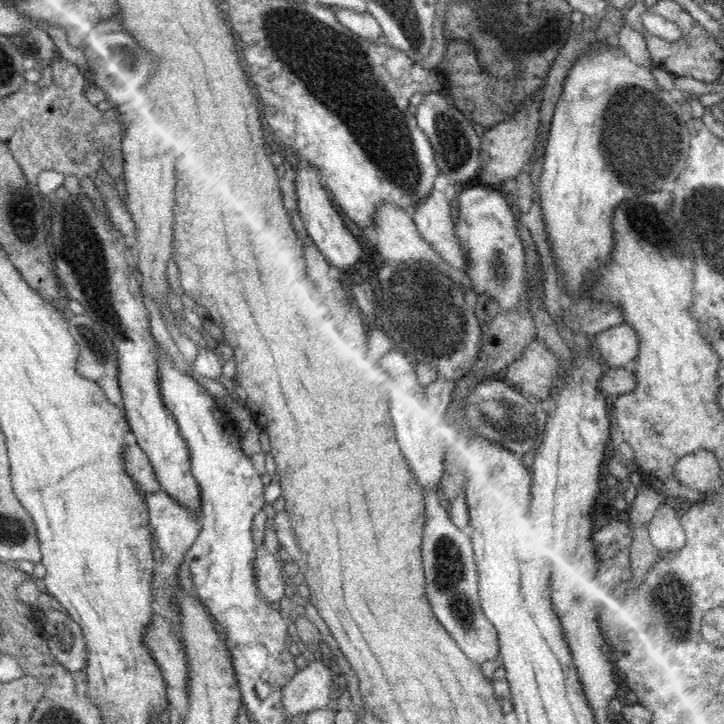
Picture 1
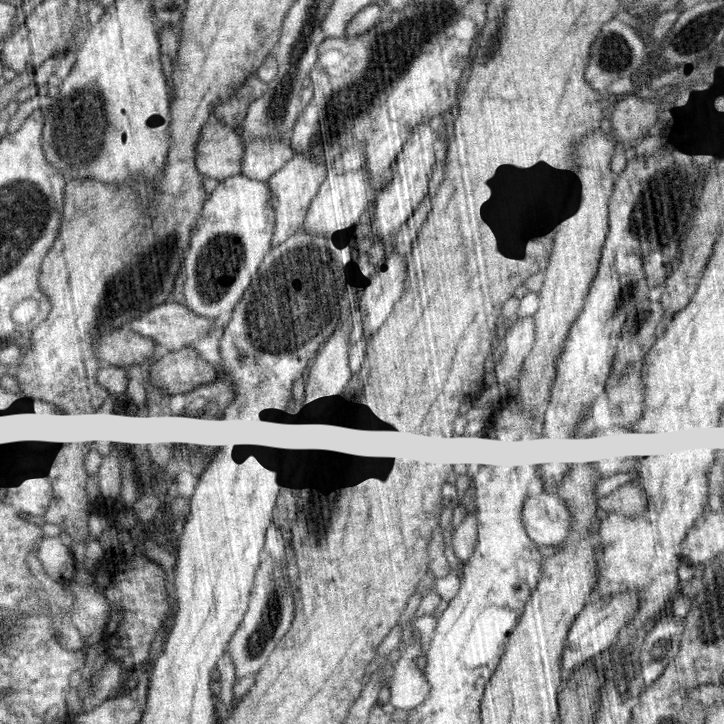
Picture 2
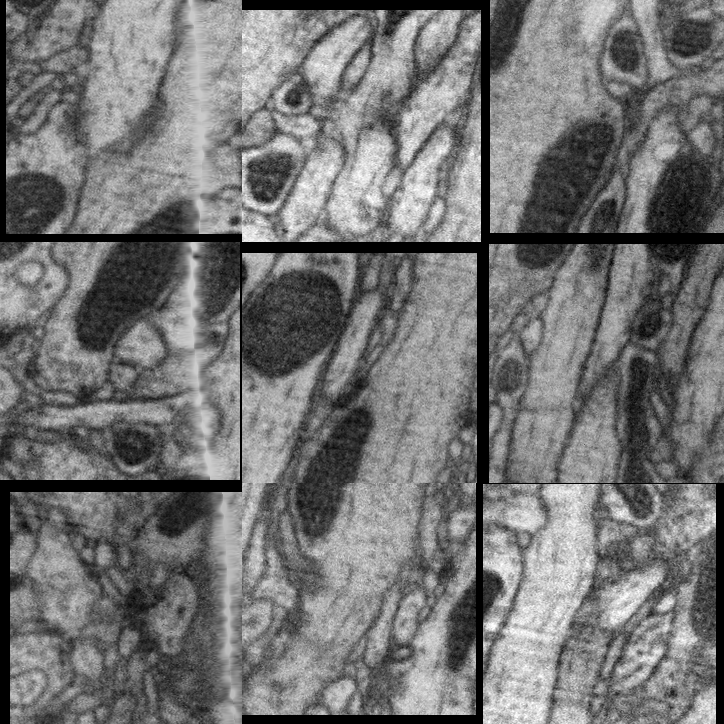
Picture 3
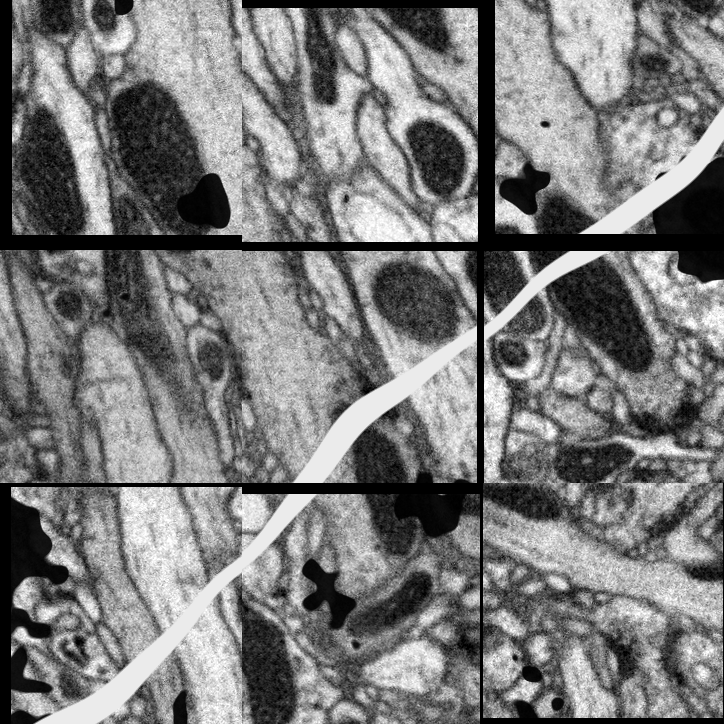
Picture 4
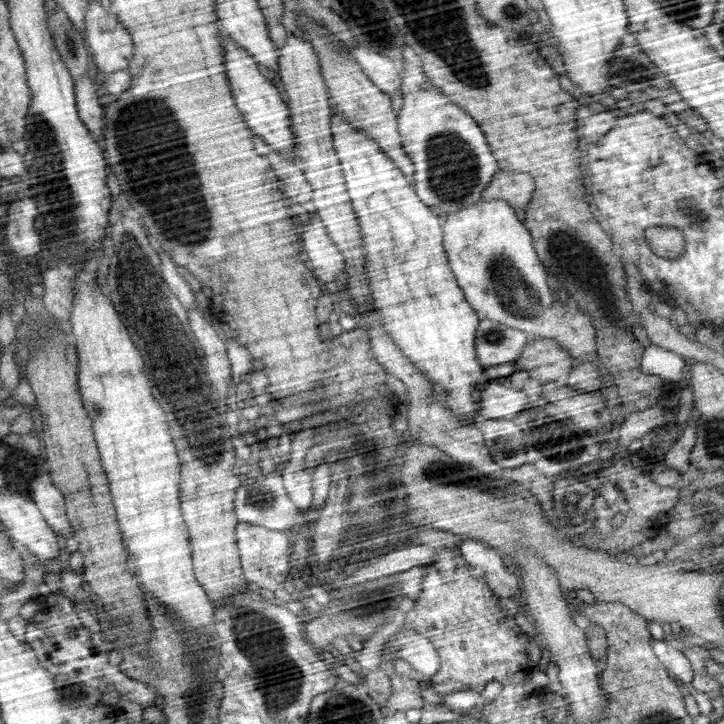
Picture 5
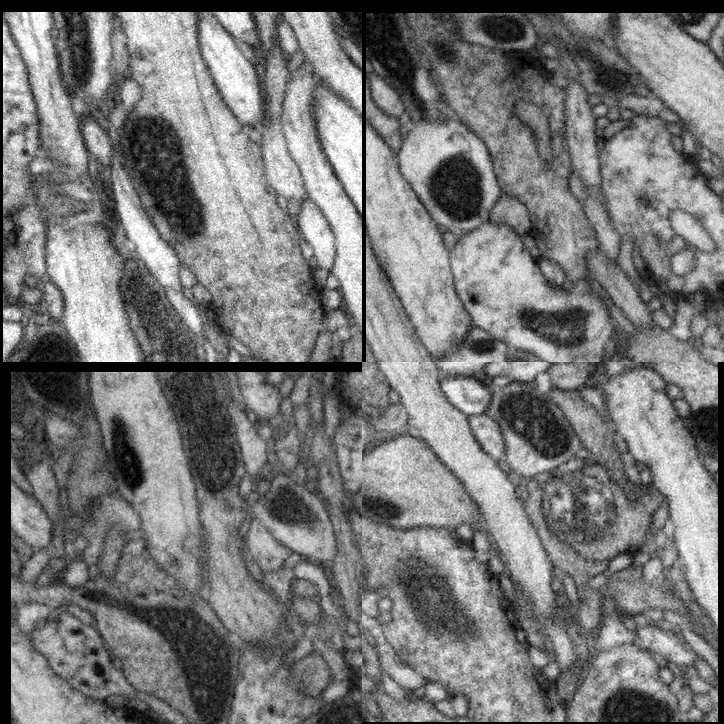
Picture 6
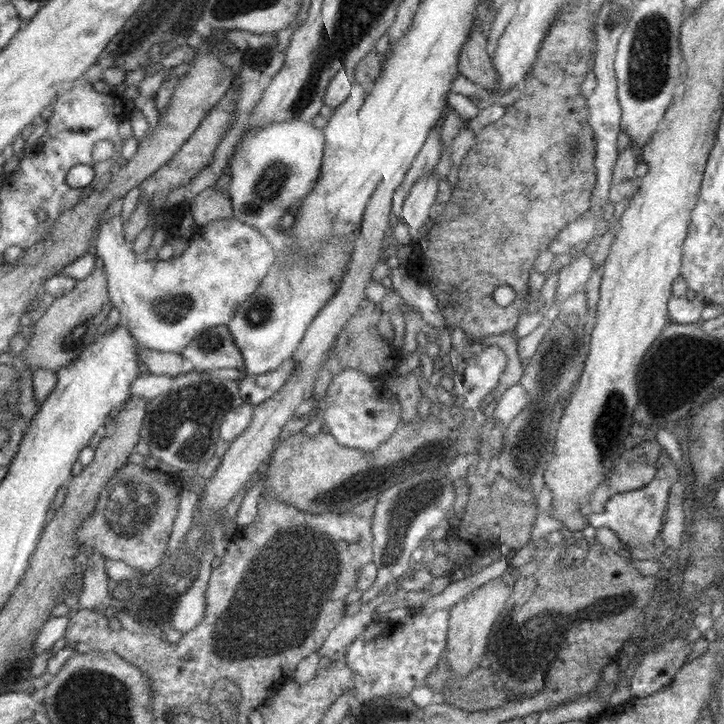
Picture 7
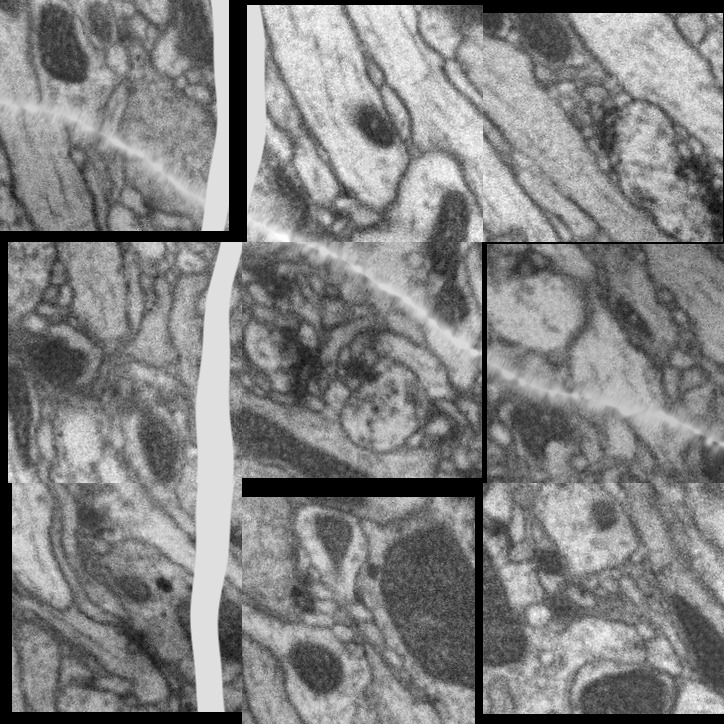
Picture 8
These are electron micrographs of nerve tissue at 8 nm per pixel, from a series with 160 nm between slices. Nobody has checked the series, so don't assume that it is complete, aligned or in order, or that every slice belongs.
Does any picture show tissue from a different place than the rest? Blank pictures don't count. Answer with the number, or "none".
none

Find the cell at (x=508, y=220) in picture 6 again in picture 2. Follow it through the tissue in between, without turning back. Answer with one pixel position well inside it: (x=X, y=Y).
(x=219, y=152)

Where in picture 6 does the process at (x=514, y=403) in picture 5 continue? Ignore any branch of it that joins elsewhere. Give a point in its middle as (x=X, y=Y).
(x=469, y=396)

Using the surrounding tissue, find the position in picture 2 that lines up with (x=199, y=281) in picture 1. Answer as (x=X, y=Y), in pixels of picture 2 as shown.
(x=528, y=265)

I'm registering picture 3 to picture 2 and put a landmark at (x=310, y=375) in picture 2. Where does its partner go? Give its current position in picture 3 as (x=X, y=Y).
(x=305, y=404)

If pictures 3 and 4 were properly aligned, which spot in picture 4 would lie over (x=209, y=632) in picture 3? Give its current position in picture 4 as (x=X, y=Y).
(x=531, y=632)

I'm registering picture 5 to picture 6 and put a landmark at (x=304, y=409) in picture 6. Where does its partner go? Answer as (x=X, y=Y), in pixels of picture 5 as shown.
(x=294, y=400)

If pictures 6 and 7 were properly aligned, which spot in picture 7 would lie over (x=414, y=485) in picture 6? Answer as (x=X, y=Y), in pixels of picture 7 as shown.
(x=299, y=477)

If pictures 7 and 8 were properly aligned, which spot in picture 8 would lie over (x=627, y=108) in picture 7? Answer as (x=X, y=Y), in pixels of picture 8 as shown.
(x=73, y=86)

